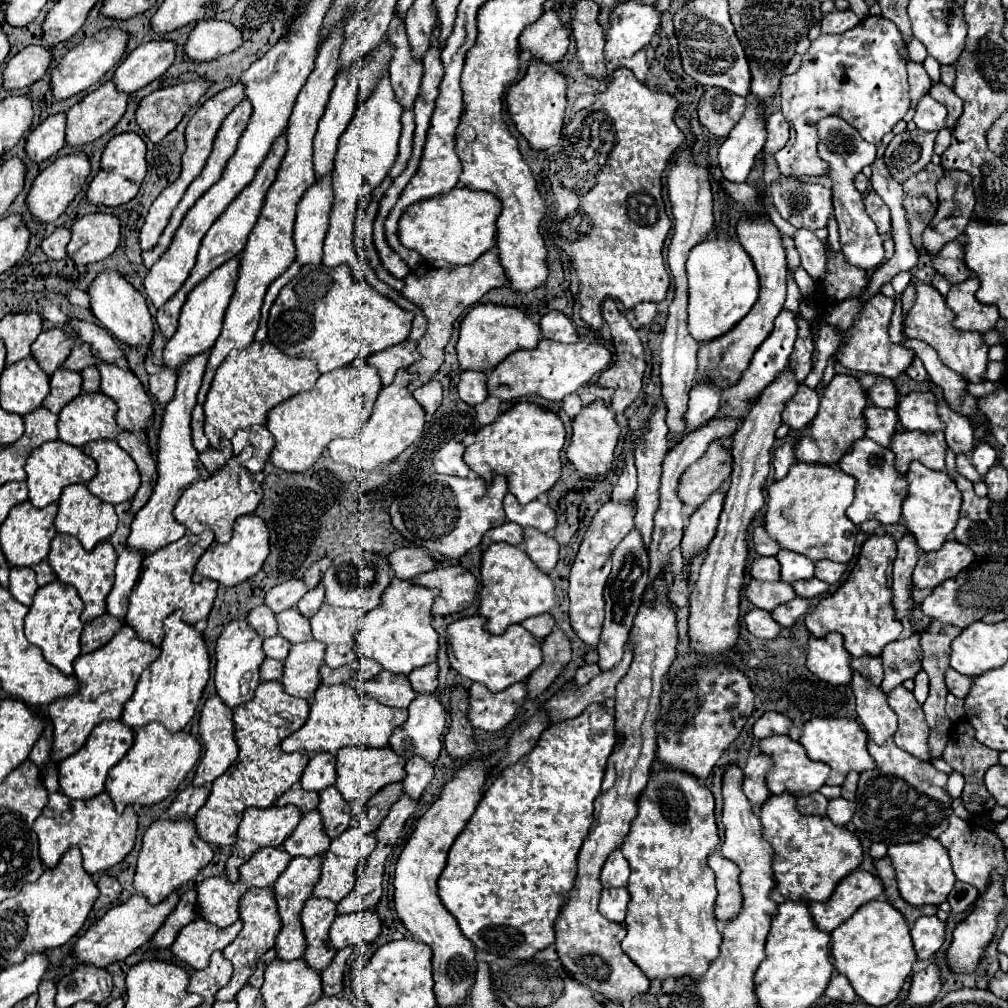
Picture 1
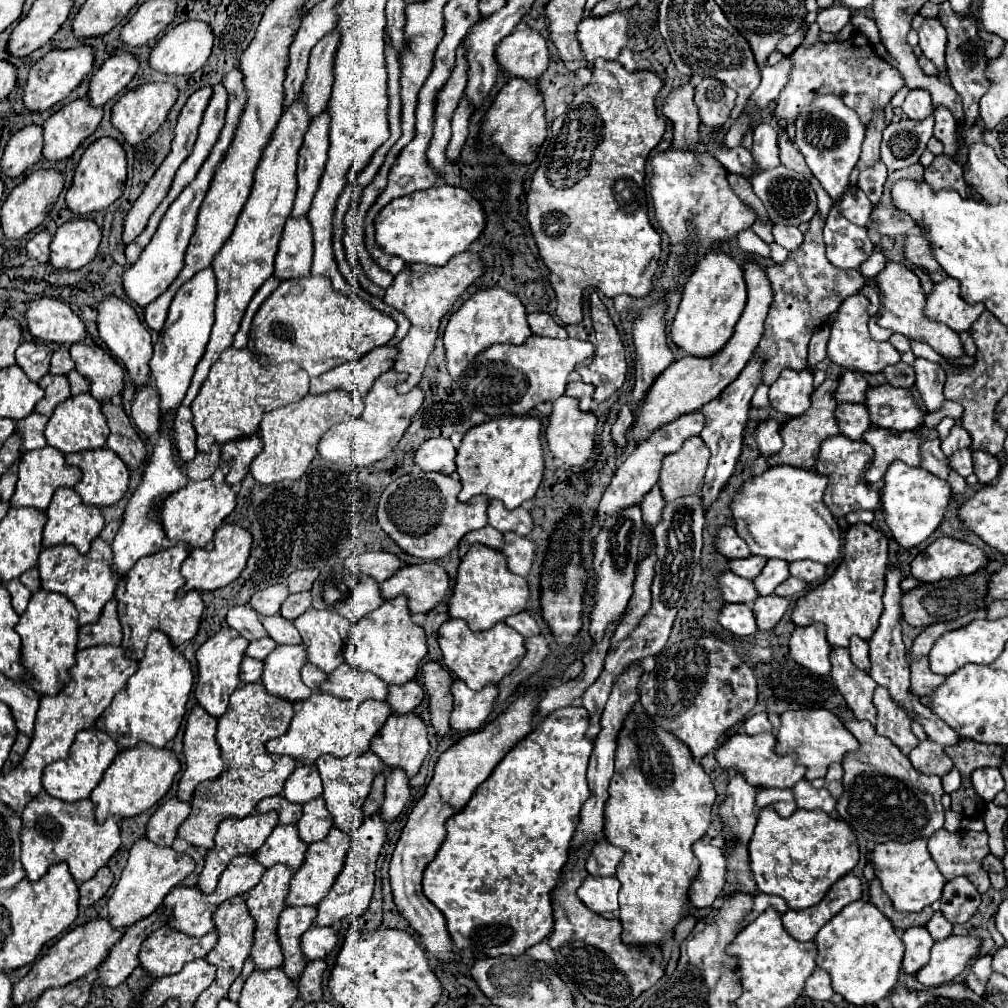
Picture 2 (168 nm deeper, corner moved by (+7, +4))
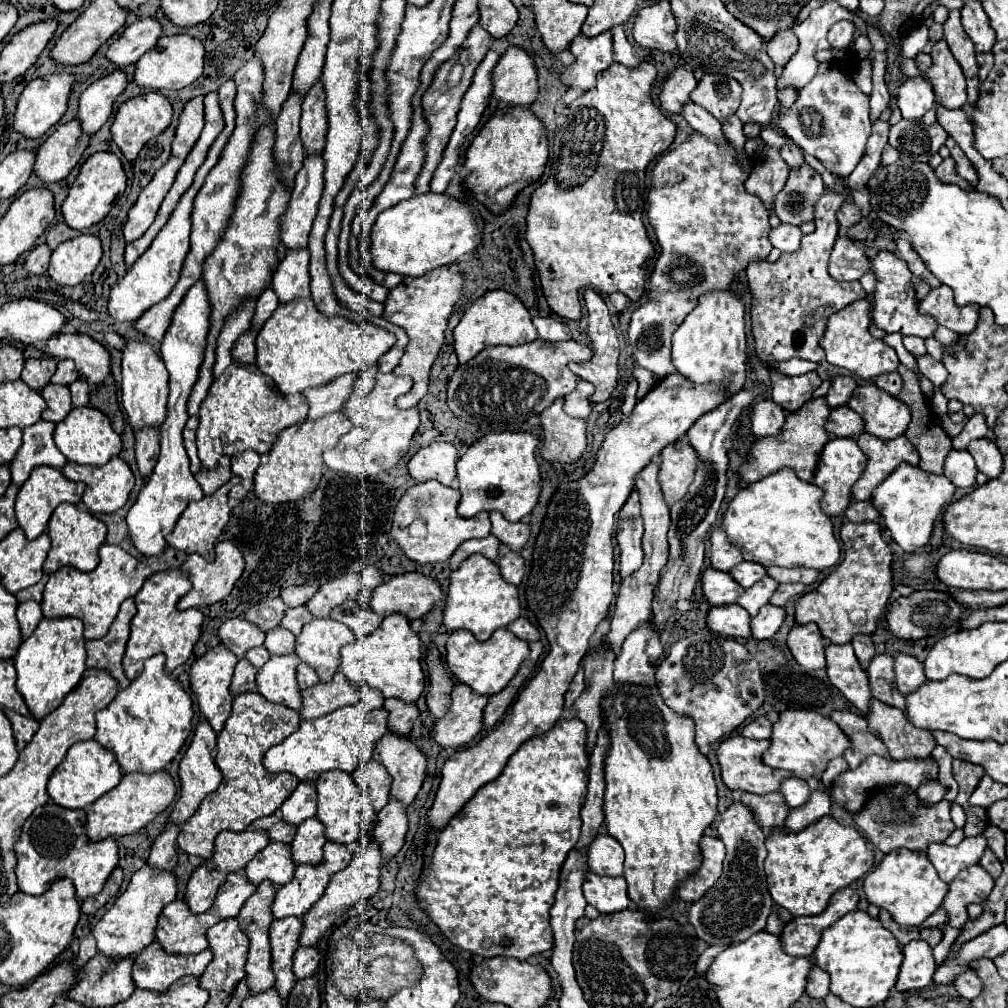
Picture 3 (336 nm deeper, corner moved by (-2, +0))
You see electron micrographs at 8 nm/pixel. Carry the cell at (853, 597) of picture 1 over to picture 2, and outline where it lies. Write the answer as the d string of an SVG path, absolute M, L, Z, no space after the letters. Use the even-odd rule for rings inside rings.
M858 523L852 525L846 533L846 547L844 557L838 569L830 579L808 591L804 597L798 599L792 621L798 627L806 627L812 623L826 625L826 637L832 647L848 647L850 637L858 635L864 641L870 641L878 619L882 613L882 591L884 591L884 573L888 565L888 539L882 531Z

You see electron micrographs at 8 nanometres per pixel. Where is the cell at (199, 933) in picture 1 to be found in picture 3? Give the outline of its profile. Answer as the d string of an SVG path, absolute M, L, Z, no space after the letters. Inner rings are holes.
M157 941L145 947L143 955L133 961L133 983L137 989L149 989L165 993L177 979L185 975L199 977L211 961L211 951L205 949L197 955L171 955L165 953Z

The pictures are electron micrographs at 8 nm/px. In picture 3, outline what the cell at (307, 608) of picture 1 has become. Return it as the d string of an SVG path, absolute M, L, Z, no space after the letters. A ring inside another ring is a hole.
M301 605L301 607L295 607L295 609L287 609L285 611L285 617L281 619L279 625L283 625L283 629L291 631L293 635L299 635L301 629L303 629L303 625L309 623L311 619L313 619L311 613Z

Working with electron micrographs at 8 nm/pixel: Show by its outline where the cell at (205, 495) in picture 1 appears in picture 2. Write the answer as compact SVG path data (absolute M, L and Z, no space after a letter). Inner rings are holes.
M210 477L204 481L190 481L186 487L166 497L166 501L162 503L162 527L170 541L186 541L192 547L212 549L216 529L234 511L234 507L236 493L224 479L216 481L214 477Z

